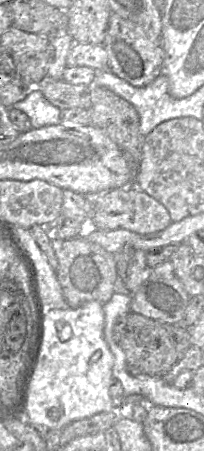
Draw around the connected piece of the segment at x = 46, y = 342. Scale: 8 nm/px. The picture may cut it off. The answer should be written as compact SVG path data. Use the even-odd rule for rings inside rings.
M98 301L77 308L46 309L39 357L21 414L26 422L41 430L60 429L76 420L118 410L109 394L114 356L104 338L104 323L103 304Z

